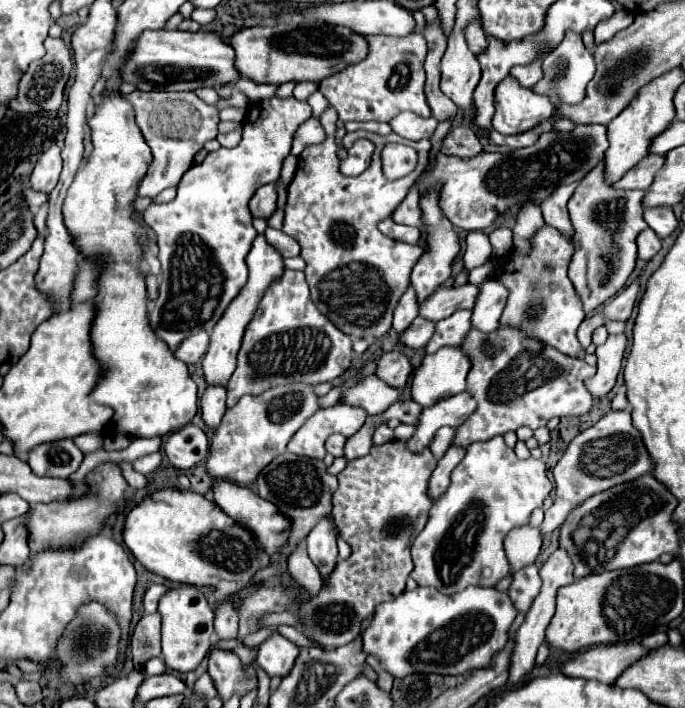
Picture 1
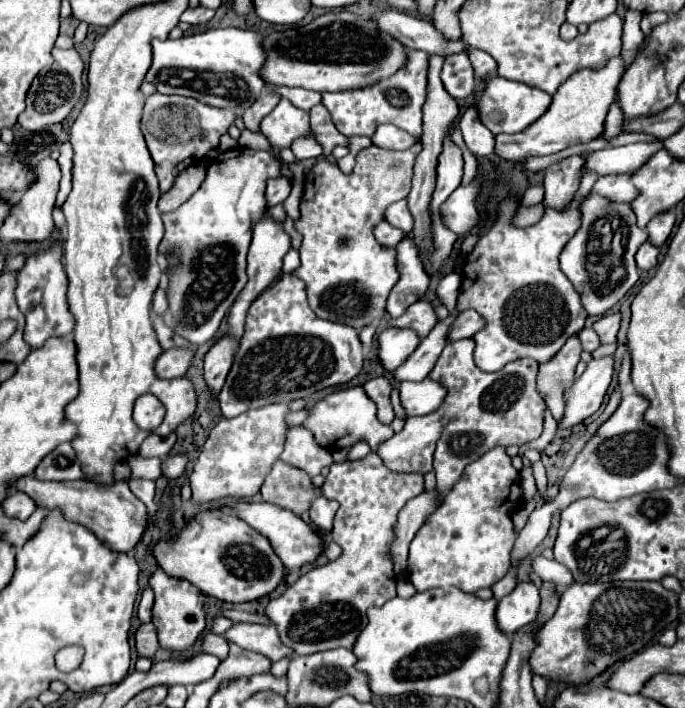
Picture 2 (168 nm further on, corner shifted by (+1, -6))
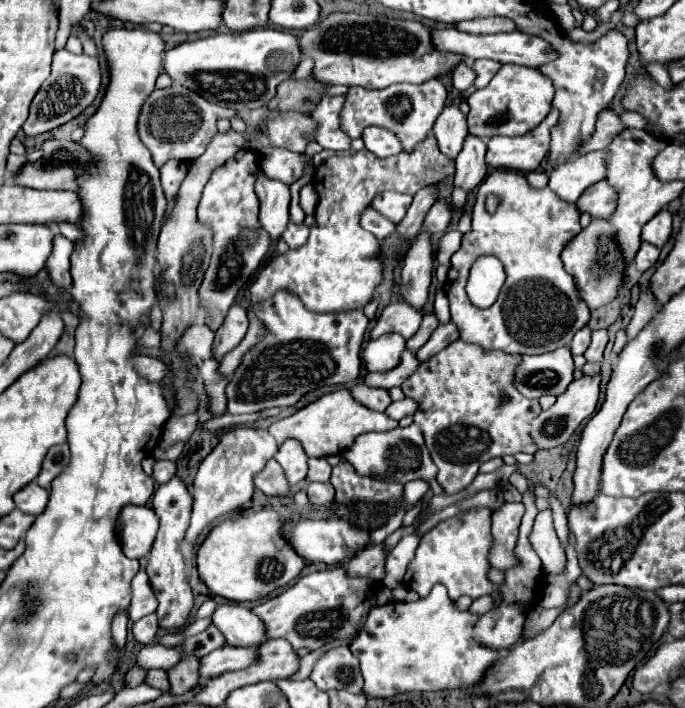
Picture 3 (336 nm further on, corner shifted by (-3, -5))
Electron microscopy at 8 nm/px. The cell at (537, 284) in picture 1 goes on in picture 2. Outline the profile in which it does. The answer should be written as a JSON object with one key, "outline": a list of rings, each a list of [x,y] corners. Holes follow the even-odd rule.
{"outline":[[[516,197],[504,199],[500,203],[496,223],[490,227],[488,233],[480,237],[478,245],[468,255],[466,265],[464,265],[458,307],[460,311],[476,309],[486,319],[486,327],[472,337],[476,341],[474,363],[482,371],[500,371],[506,363],[520,359],[520,357],[532,357],[538,363],[552,359],[552,355],[556,355],[560,347],[564,347],[568,337],[582,331],[584,321],[588,317],[580,303],[580,295],[576,293],[572,283],[568,283],[566,275],[560,271],[560,261],[558,261],[560,251],[564,249],[564,243],[568,243],[568,239],[580,227],[580,213],[570,203],[568,209],[564,211],[546,209],[542,219],[532,227],[516,229],[510,225],[510,219],[518,207],[520,207],[520,199]]]}

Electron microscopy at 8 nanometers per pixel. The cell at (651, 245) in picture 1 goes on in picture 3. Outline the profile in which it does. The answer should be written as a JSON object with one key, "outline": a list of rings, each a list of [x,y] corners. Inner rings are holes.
{"outline":[[[642,242],[640,250],[638,250],[636,258],[634,258],[636,268],[638,268],[640,272],[646,272],[650,266],[656,264],[656,260],[658,260],[658,248],[652,246],[652,244],[648,244],[648,242]]]}

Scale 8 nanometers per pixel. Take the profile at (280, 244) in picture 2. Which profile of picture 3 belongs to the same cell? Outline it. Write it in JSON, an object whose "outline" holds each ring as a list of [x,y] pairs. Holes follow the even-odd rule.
{"outline":[[[260,172],[254,190],[260,200],[260,224],[270,234],[272,242],[278,242],[288,224],[290,186],[284,182],[276,182]]]}

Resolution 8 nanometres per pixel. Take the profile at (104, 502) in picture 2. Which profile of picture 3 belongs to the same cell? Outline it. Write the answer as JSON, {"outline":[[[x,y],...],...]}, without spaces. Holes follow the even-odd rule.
{"outline":[[[124,506],[118,518],[118,530],[124,554],[140,560],[148,556],[158,530],[156,512],[146,506]]]}

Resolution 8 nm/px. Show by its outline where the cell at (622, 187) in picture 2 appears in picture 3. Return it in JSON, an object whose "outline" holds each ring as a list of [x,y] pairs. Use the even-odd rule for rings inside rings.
{"outline":[[[600,180],[584,190],[584,194],[576,200],[576,208],[580,210],[580,214],[588,212],[592,218],[608,218],[616,208],[616,200],[618,198],[612,186]]]}

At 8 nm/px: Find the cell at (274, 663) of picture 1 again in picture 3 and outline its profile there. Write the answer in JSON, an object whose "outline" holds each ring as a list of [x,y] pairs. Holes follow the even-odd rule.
{"outline":[[[226,602],[218,604],[212,614],[212,624],[224,634],[226,642],[232,646],[252,646],[266,640],[264,624],[248,608]]]}

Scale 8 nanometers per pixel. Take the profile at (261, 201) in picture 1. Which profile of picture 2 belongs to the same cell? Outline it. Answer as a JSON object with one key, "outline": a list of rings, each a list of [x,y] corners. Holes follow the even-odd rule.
{"outline":[[[278,177],[278,179],[270,179],[268,181],[268,189],[266,189],[266,207],[274,207],[278,203],[282,203],[288,193],[290,193],[290,183],[286,177]]]}

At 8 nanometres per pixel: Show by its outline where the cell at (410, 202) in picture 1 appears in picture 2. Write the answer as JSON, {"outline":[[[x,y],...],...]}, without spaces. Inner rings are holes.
{"outline":[[[406,199],[402,201],[396,201],[392,203],[388,209],[386,209],[386,221],[406,233],[412,233],[412,227],[414,227],[414,219],[412,219],[412,213],[408,211],[408,203]]]}

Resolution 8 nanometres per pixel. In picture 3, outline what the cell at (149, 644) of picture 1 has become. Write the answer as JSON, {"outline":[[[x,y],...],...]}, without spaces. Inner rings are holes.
{"outline":[[[148,614],[148,616],[140,618],[138,622],[134,622],[132,624],[132,632],[134,632],[134,638],[140,644],[154,642],[156,632],[158,632],[158,618],[156,618],[156,614]]]}

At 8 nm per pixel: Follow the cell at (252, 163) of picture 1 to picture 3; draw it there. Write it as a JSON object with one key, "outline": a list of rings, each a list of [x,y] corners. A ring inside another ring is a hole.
{"outline":[[[240,150],[236,158],[228,160],[212,174],[198,204],[198,220],[214,230],[214,254],[200,286],[200,302],[202,308],[208,310],[206,324],[212,330],[220,328],[238,290],[254,274],[254,270],[258,270],[262,258],[272,246],[268,232],[264,232],[258,222],[258,196],[254,194],[254,180],[258,172],[258,156],[252,150]]]}

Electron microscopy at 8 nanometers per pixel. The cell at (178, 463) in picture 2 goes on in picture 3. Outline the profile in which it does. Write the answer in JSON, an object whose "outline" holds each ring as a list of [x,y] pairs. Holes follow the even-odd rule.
{"outline":[[[160,460],[160,462],[156,462],[156,464],[154,464],[154,472],[152,472],[154,482],[164,484],[164,482],[168,482],[174,474],[176,474],[176,464],[174,464],[174,462]]]}

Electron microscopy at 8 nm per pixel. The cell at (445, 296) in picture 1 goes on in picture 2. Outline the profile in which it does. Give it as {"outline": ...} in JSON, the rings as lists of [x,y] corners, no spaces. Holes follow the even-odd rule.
{"outline":[[[420,299],[412,307],[408,307],[408,311],[400,319],[390,319],[390,325],[410,327],[410,329],[416,329],[420,337],[426,337],[436,325],[436,321],[438,321],[438,315],[434,305],[426,299]]]}

